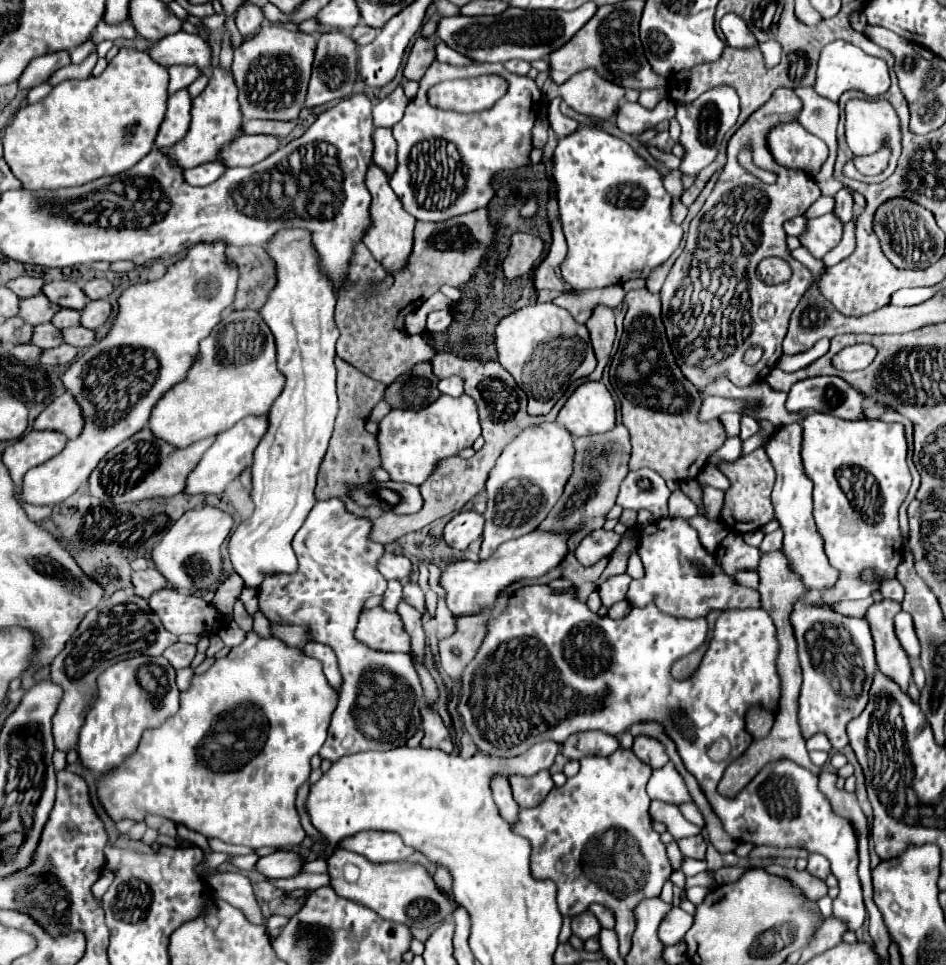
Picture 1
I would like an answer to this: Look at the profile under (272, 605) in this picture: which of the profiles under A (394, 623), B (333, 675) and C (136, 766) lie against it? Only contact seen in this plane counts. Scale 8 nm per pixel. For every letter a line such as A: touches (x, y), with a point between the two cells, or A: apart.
A: touches (368, 645)
B: touches (336, 658)
C: touches (329, 722)

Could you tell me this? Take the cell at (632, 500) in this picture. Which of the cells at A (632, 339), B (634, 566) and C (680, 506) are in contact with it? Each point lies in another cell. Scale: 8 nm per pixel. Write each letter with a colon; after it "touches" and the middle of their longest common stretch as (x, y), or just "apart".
A: touches (652, 470)
B: apart
C: touches (667, 505)

